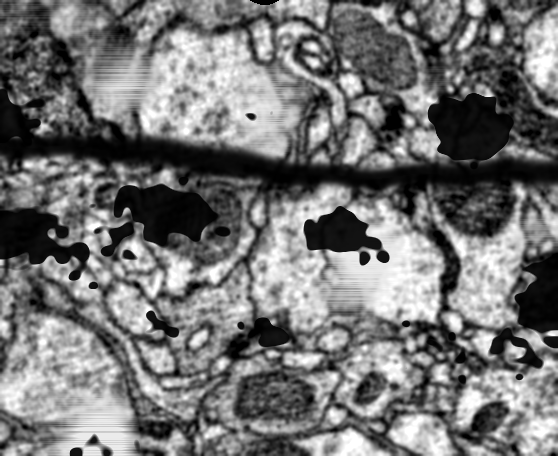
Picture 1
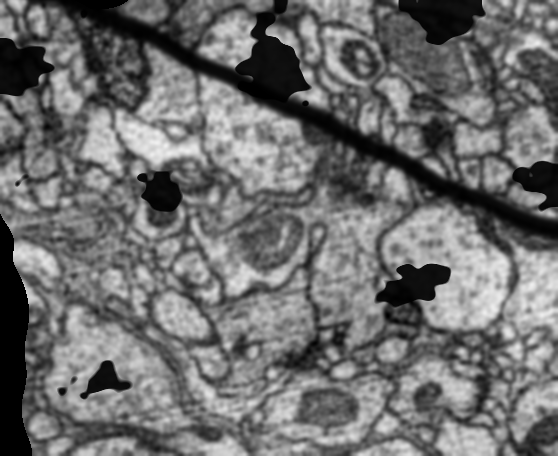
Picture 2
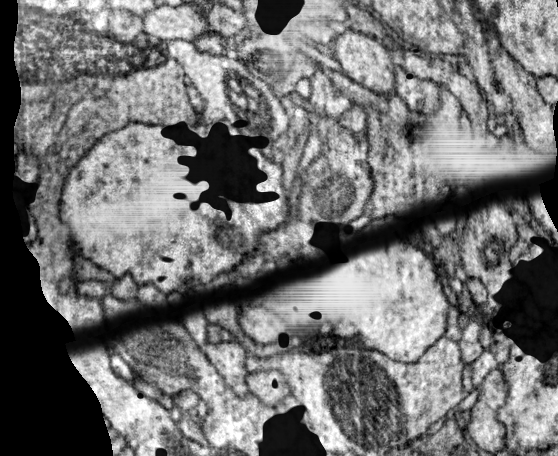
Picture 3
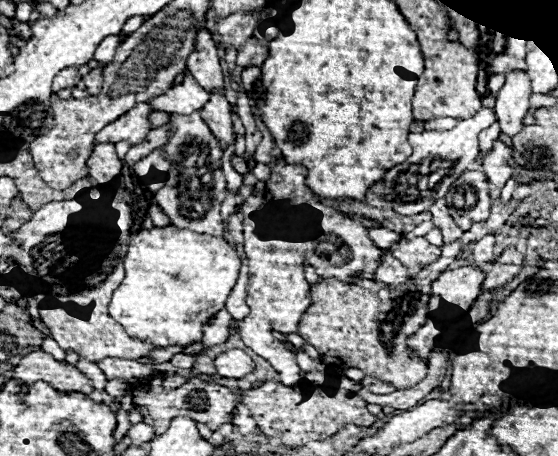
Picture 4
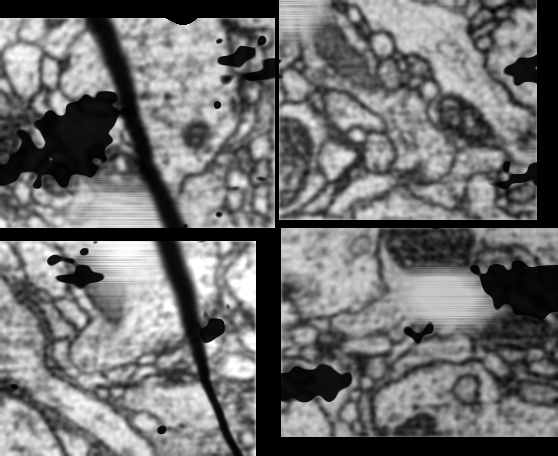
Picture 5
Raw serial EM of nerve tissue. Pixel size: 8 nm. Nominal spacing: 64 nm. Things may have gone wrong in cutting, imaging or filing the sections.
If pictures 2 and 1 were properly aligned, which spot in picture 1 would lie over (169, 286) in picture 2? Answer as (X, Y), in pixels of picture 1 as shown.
(113, 270)

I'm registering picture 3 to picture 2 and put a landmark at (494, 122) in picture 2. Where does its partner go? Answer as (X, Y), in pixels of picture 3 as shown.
(218, 391)

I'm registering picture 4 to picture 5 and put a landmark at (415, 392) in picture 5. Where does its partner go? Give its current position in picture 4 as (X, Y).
(72, 409)

